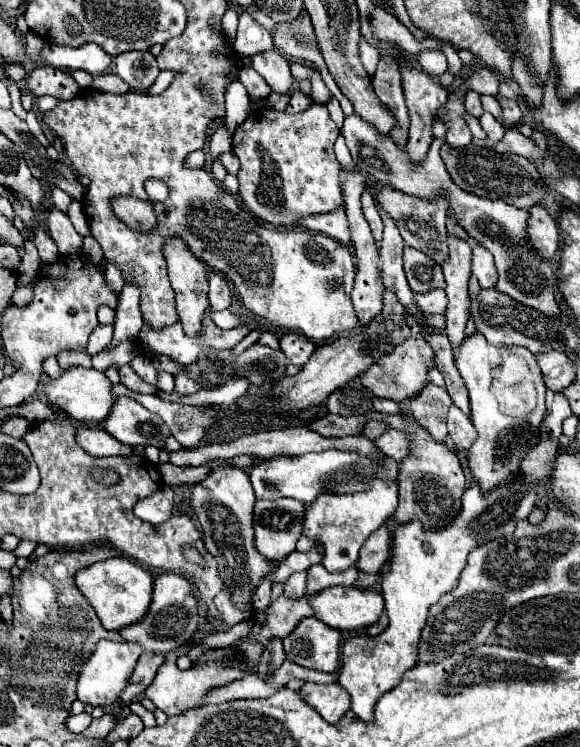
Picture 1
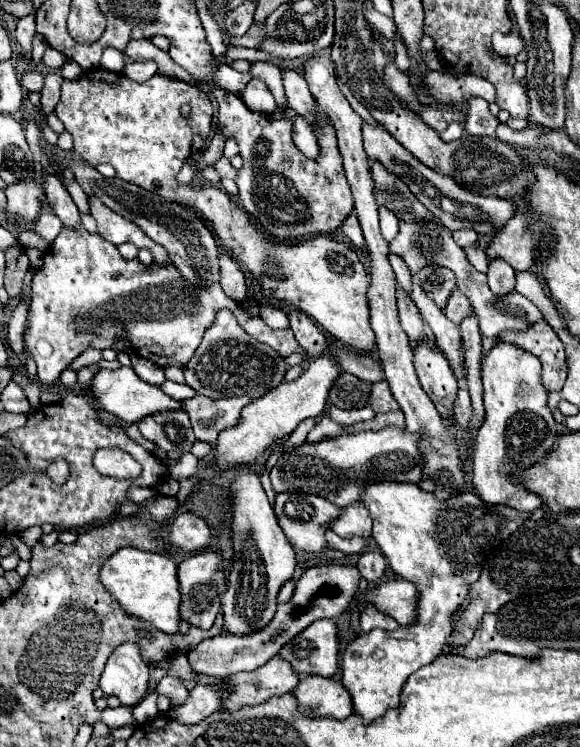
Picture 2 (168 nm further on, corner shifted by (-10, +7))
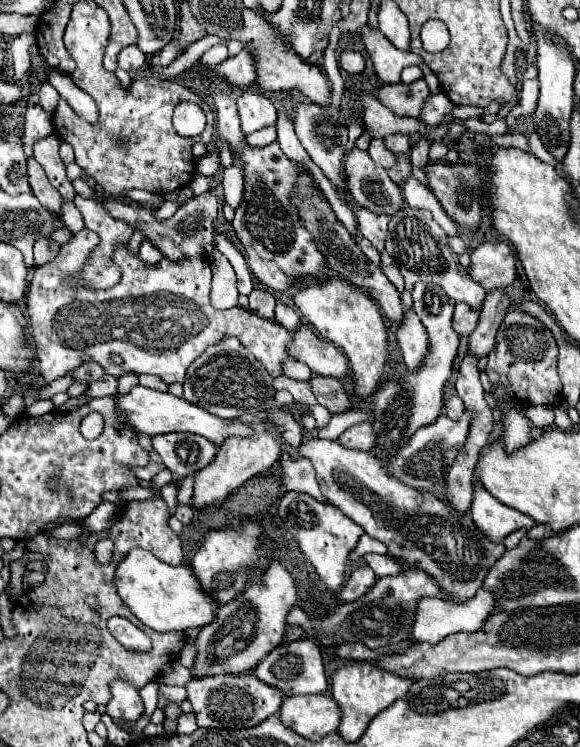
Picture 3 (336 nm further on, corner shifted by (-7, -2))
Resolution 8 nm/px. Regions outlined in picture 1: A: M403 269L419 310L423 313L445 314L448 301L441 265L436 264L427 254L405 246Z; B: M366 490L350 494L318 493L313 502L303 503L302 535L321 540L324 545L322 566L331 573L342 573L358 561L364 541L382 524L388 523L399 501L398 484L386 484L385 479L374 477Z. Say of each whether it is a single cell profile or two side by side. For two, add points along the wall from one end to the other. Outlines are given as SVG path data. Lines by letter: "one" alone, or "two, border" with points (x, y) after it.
A: two, border (444, 289), (436, 287), (413, 293)
B: one

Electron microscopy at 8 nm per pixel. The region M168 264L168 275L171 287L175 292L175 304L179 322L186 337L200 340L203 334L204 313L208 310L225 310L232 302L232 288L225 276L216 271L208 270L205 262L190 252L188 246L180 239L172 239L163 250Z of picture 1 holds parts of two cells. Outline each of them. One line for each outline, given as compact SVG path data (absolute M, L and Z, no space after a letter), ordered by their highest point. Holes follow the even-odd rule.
M172 239L163 250L168 264L168 275L171 287L175 292L175 304L178 311L179 322L186 333L186 337L200 340L203 334L204 313L209 310L208 302L208 270L205 262L190 252L188 246L180 239Z
M210 271L208 277L208 302L209 310L225 310L229 308L232 302L232 288L225 276L216 271Z

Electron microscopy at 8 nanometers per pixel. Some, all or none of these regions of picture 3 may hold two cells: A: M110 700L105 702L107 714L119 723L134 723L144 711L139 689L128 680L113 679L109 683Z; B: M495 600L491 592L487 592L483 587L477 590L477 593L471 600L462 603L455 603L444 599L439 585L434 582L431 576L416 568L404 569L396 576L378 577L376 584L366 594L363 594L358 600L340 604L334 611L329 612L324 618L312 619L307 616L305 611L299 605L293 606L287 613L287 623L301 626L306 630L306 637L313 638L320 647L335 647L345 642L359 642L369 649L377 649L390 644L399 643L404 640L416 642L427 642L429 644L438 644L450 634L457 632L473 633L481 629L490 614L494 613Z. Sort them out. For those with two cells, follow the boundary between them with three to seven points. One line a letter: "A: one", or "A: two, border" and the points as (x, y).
A: one
B: two, border (443, 598), (427, 595), (423, 596), (416, 603), (409, 631), (411, 639)

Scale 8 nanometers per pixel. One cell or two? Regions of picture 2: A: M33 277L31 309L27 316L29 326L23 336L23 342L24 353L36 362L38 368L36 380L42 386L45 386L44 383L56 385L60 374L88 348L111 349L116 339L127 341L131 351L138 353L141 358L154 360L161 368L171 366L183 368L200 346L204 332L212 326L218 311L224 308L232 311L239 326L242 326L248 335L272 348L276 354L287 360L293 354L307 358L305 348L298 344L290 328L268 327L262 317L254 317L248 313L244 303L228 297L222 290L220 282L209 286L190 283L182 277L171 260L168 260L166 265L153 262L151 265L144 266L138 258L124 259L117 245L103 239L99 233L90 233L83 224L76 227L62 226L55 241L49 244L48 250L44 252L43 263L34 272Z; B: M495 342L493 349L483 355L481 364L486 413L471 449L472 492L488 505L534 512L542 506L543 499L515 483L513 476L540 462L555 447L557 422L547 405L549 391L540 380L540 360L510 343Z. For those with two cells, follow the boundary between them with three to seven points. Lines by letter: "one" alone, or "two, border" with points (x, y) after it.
A: one
B: one

